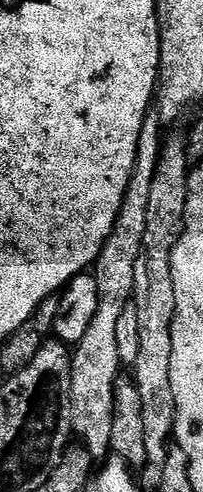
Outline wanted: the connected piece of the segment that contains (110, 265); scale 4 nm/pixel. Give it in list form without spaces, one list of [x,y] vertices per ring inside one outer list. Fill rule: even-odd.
[[[157,112],[147,113],[140,131],[140,143],[136,151],[134,174],[128,183],[120,215],[114,224],[114,233],[108,235],[98,260],[92,266],[92,275],[98,288],[96,316],[88,326],[84,339],[72,349],[72,415],[77,440],[86,446],[95,459],[102,459],[111,452],[112,423],[114,422],[114,392],[124,366],[116,344],[116,326],[124,307],[132,304],[136,283],[136,259],[144,243],[144,226],[148,223],[148,198],[152,195],[152,179],[158,169],[158,158],[164,144],[164,122]]]

